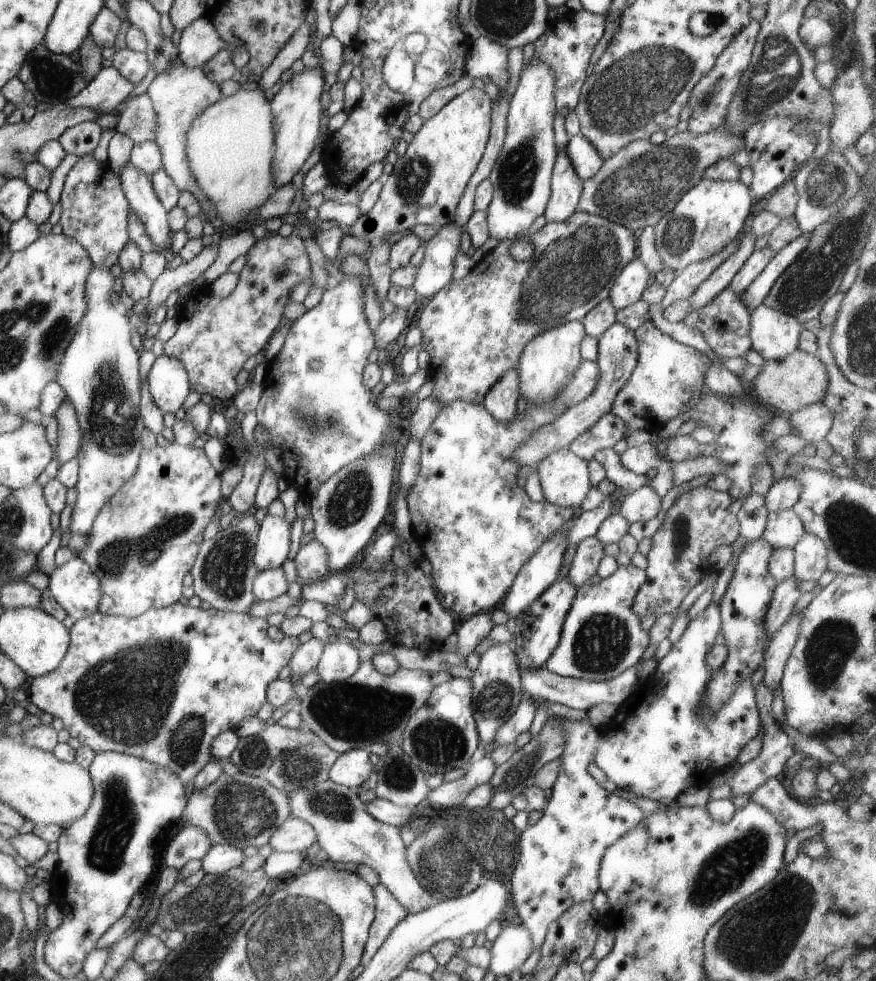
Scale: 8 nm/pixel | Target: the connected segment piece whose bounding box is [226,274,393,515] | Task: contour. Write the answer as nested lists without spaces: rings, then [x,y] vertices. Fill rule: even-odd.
[[[345,274],[341,282],[333,282],[331,287],[324,290],[316,306],[305,310],[300,317],[289,322],[283,346],[273,359],[267,362],[265,379],[261,382],[263,390],[255,409],[256,425],[267,430],[269,440],[265,444],[253,438],[255,451],[252,454],[250,451],[245,451],[244,458],[240,462],[243,476],[226,498],[236,515],[253,506],[259,480],[268,467],[264,458],[268,447],[277,449],[274,452],[278,455],[279,470],[285,476],[288,486],[293,487],[300,498],[308,501],[313,492],[339,468],[343,468],[353,460],[365,458],[369,452],[375,452],[393,434],[393,426],[389,424],[389,414],[375,406],[378,397],[361,380],[362,371],[368,364],[367,357],[374,348],[373,333],[363,311],[365,304],[363,290],[365,286],[361,276]],[[314,360],[319,362],[316,369],[311,367]]]

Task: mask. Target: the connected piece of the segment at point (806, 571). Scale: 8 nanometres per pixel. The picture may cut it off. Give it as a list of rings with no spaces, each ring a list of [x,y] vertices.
[[[803,533],[794,548],[794,576],[799,581],[816,581],[826,570],[824,543],[811,533]]]

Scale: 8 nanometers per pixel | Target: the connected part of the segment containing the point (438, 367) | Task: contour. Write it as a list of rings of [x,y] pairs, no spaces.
[[[575,211],[566,220],[562,222],[546,222],[546,224],[539,228],[533,234],[525,234],[529,238],[529,242],[533,244],[533,256],[529,260],[513,260],[509,254],[509,246],[513,244],[511,240],[503,240],[488,251],[482,259],[475,263],[475,266],[463,276],[461,279],[455,279],[447,282],[423,307],[417,320],[417,327],[421,331],[420,348],[427,352],[429,356],[428,361],[428,375],[429,380],[433,383],[433,388],[429,396],[433,396],[435,400],[439,400],[441,406],[453,402],[453,400],[461,400],[467,404],[482,404],[487,390],[499,380],[507,370],[511,368],[516,369],[516,365],[527,342],[537,334],[546,332],[549,328],[555,328],[565,322],[580,321],[583,316],[594,308],[601,300],[608,297],[611,286],[615,283],[619,272],[623,269],[625,264],[628,264],[634,257],[636,257],[636,240],[633,238],[633,232],[629,228],[621,225],[611,223],[605,218],[586,214],[585,212]]]

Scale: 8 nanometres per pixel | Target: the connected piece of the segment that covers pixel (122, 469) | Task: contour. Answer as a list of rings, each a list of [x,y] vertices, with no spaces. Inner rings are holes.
[[[92,264],[87,280],[85,280],[85,312],[81,316],[75,330],[73,340],[67,344],[61,364],[57,368],[55,381],[65,392],[65,397],[75,410],[76,420],[80,433],[78,478],[74,488],[77,493],[75,504],[71,510],[69,532],[70,537],[66,547],[73,557],[78,557],[79,552],[87,546],[91,526],[95,516],[103,504],[111,500],[115,492],[133,476],[137,468],[142,446],[140,434],[144,430],[143,422],[138,414],[140,400],[140,381],[138,374],[138,360],[135,348],[131,346],[130,337],[133,328],[128,322],[128,318],[120,311],[119,306],[109,302],[109,294],[113,294],[113,280],[116,270],[107,268],[103,264]]]

